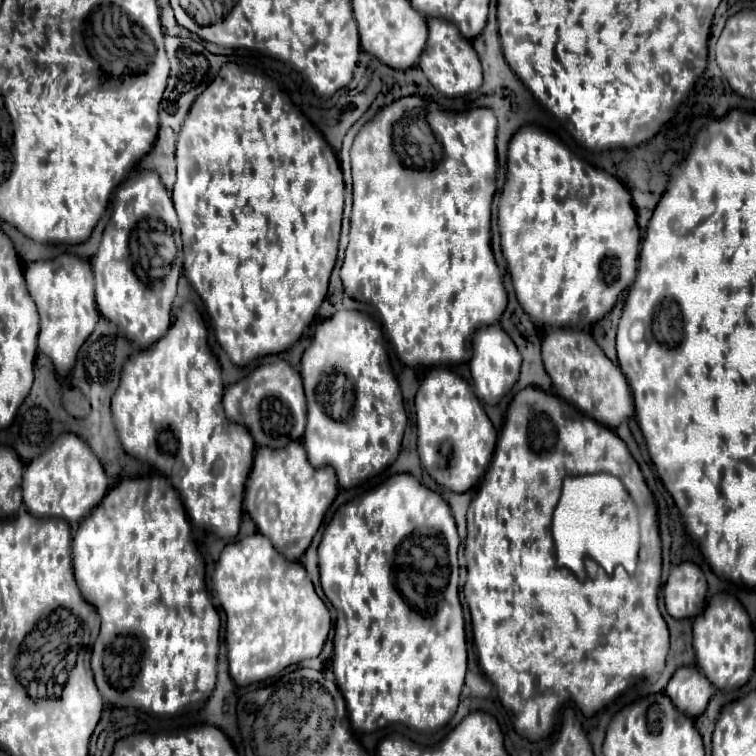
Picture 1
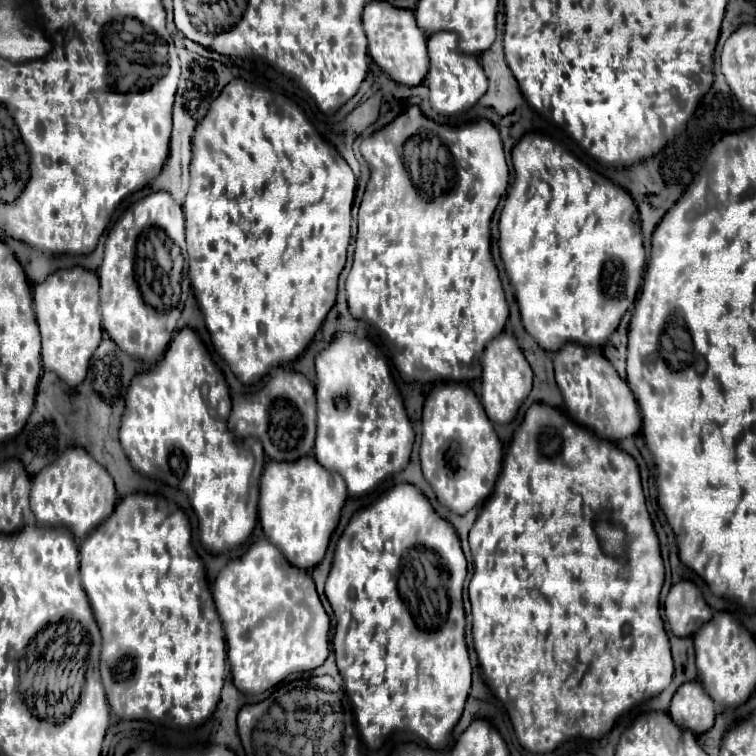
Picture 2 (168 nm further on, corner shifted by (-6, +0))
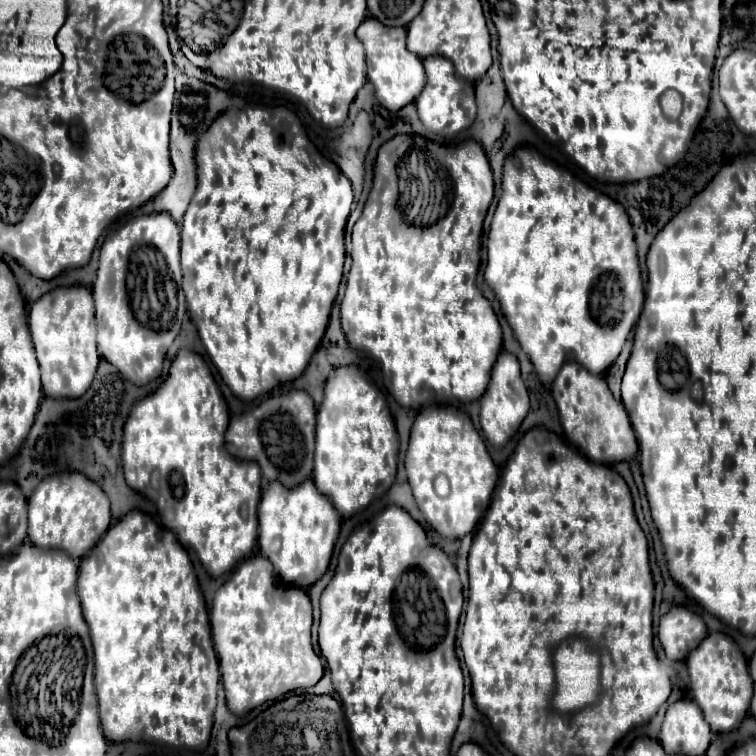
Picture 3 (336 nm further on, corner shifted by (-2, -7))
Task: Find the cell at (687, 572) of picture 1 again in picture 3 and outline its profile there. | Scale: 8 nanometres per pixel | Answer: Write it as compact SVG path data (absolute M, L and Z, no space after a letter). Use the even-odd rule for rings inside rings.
M672 606L660 618L658 638L670 660L684 660L688 652L694 650L700 644L700 640L704 640L704 636L704 620L684 606Z

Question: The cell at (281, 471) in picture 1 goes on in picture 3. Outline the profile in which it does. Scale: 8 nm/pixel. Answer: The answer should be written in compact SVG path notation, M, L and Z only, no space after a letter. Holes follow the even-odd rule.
M304 480L304 484L298 484L296 488L284 488L284 484L268 484L262 492L262 500L258 506L258 544L260 550L270 562L274 564L274 572L288 584L294 584L298 588L310 588L328 568L330 556L340 532L340 516L328 500L324 500L324 494L316 492L316 486L312 480Z

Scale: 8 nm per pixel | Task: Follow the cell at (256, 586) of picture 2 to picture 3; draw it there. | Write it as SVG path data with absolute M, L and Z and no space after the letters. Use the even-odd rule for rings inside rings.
M262 554L244 560L216 590L210 624L228 708L238 716L268 700L280 700L290 690L314 686L324 674L322 658L312 646L312 604L308 594L302 588L282 584L272 570L272 562Z

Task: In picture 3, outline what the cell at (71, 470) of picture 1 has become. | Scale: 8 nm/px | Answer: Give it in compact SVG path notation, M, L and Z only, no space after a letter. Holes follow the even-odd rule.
M76 470L44 478L28 500L27 535L40 548L58 548L72 558L82 558L112 522L110 500L104 490Z

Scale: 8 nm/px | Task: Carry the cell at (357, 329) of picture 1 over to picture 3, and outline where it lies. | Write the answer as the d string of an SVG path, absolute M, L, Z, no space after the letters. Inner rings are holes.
M354 364L336 368L334 376L326 380L324 400L316 414L316 454L312 474L316 488L332 500L334 508L344 518L352 516L358 508L368 506L376 496L382 496L392 486L398 466L398 446L398 432L386 404L386 396L368 380L366 370Z

